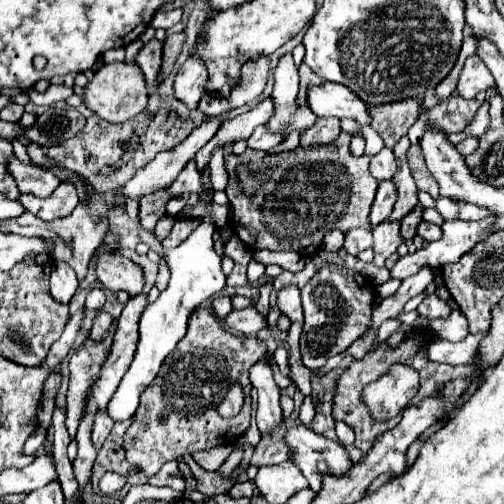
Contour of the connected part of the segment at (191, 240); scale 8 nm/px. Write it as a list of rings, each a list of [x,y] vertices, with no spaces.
[[[206,211],[206,213],[198,215],[198,227],[190,233],[190,237],[182,245],[178,245],[170,251],[162,248],[160,254],[164,255],[166,263],[170,267],[170,273],[172,273],[170,283],[166,287],[166,291],[162,291],[160,297],[150,307],[146,307],[142,313],[140,341],[138,341],[136,357],[108,405],[108,415],[114,421],[126,421],[134,415],[134,411],[138,408],[138,399],[140,399],[142,389],[146,389],[146,385],[150,385],[154,381],[162,361],[186,335],[188,315],[192,313],[192,309],[198,307],[200,303],[204,303],[210,295],[220,293],[226,287],[226,275],[222,273],[222,259],[214,251],[214,241],[212,241],[214,229],[216,229],[214,215],[210,211]]]

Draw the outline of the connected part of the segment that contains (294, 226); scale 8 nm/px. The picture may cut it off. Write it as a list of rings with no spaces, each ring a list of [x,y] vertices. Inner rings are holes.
[[[340,133],[340,137],[332,145],[316,145],[314,149],[294,149],[290,153],[278,155],[252,155],[254,151],[246,151],[244,155],[230,155],[232,144],[223,147],[226,157],[226,171],[230,181],[234,179],[234,167],[246,163],[254,173],[264,173],[272,169],[272,177],[254,195],[246,195],[238,181],[226,185],[226,195],[232,205],[232,215],[236,223],[238,237],[250,245],[252,251],[296,251],[302,257],[316,255],[326,233],[340,229],[342,233],[364,227],[372,229],[368,223],[370,205],[374,201],[374,193],[378,181],[368,171],[370,157],[352,157],[348,151],[352,135]],[[274,177],[286,177],[286,201],[280,203],[280,183]],[[260,203],[260,205],[258,205]],[[268,203],[268,205],[262,205]]]

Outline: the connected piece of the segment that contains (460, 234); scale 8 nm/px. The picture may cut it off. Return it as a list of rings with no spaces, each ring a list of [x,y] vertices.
[[[488,217],[482,221],[458,221],[446,219],[442,227],[442,237],[434,243],[428,243],[422,251],[408,253],[400,257],[400,261],[390,269],[392,279],[406,279],[418,273],[422,267],[444,267],[448,263],[456,263],[466,251],[470,251],[476,241],[486,239],[488,235],[482,233],[482,225],[490,221]]]

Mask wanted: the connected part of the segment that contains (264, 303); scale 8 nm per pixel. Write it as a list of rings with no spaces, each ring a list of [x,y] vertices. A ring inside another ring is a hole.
[[[268,276],[267,283],[260,287],[260,296],[255,306],[257,311],[261,313],[266,318],[266,320],[269,313],[269,296],[271,290],[273,289],[273,279],[273,277]]]

